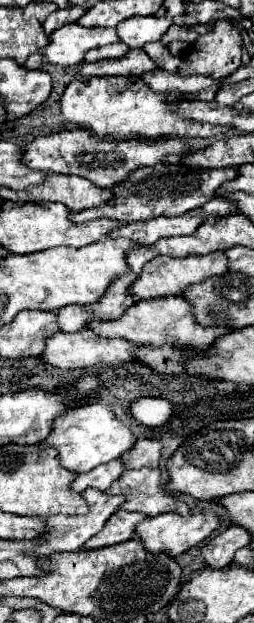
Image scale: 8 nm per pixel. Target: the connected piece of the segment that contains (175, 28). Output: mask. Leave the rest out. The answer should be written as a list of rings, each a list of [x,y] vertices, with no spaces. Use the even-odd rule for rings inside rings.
[[[171,25],[169,31],[161,37],[161,45],[167,47],[171,41],[187,41],[187,43],[193,43],[195,39],[197,39],[197,33],[189,33],[183,27],[179,27],[179,25]]]

